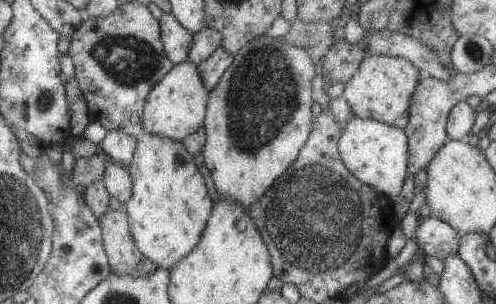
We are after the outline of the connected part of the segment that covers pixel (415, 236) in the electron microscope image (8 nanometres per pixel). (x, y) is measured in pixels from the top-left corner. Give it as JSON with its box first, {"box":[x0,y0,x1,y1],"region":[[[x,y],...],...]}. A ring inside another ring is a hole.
{"box":[409,216,458,261],"region":[[[430,216],[419,219],[417,228],[409,235],[409,240],[416,244],[419,255],[434,256],[443,261],[457,252],[458,236],[449,224]]]}

